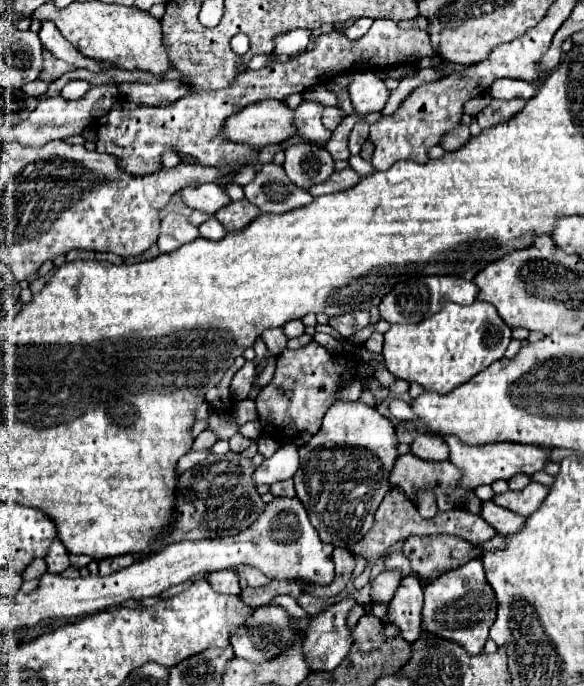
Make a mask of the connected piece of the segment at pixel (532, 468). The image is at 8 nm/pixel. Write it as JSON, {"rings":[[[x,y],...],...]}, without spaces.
{"rings":[[[444,436],[448,448],[450,448],[450,462],[458,466],[464,476],[462,476],[462,488],[474,490],[476,486],[482,484],[492,484],[496,480],[510,480],[516,474],[526,474],[532,476],[536,472],[542,472],[544,466],[550,462],[550,448],[542,446],[530,446],[530,444],[488,444],[488,446],[468,446],[460,442],[456,436]]]}

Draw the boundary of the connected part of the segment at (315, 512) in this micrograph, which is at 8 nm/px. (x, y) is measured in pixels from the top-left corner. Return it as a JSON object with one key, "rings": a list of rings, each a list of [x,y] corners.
{"rings":[[[336,402],[324,416],[322,428],[306,446],[298,448],[300,454],[300,470],[294,476],[298,500],[304,504],[308,518],[320,538],[332,546],[350,548],[352,544],[360,542],[364,534],[372,528],[374,514],[390,490],[388,474],[392,472],[392,464],[396,462],[398,454],[398,438],[394,424],[384,418],[376,408],[370,408],[362,402]]]}

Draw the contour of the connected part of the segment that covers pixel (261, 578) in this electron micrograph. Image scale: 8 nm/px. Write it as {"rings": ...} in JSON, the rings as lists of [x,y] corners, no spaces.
{"rings":[[[238,566],[236,568],[236,574],[240,578],[246,578],[248,580],[248,586],[252,586],[252,588],[258,588],[258,586],[264,586],[264,584],[270,582],[270,578],[266,578],[260,570],[256,570],[252,566]]]}

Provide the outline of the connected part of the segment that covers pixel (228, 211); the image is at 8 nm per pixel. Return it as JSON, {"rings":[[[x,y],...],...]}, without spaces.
{"rings":[[[244,198],[240,202],[230,202],[222,210],[218,210],[216,218],[222,222],[226,232],[238,232],[238,230],[246,228],[252,220],[256,220],[258,214],[260,214],[260,210]]]}

